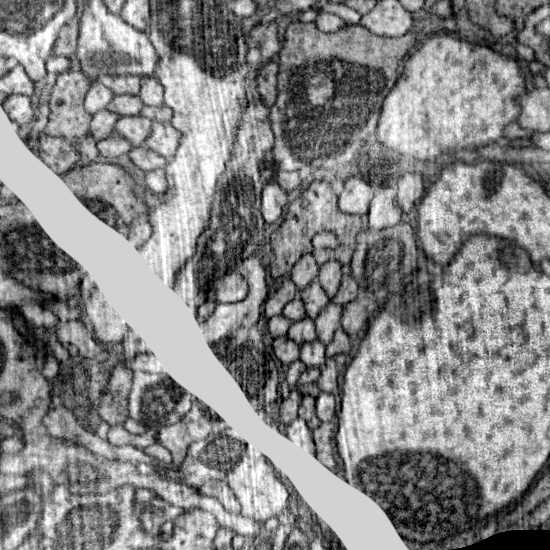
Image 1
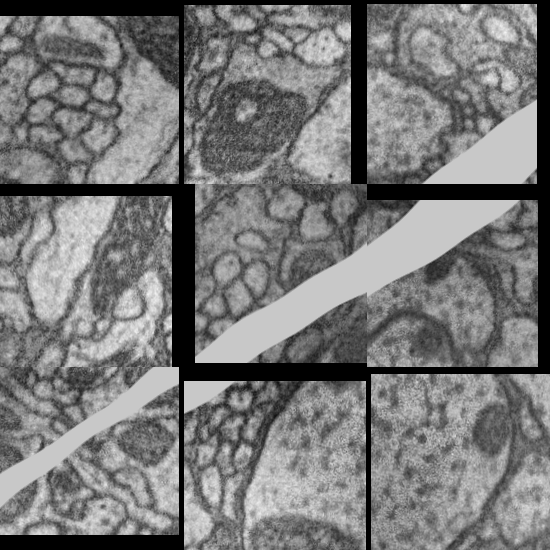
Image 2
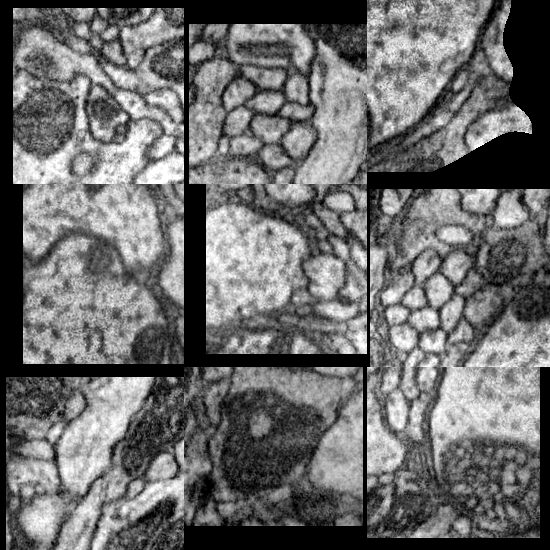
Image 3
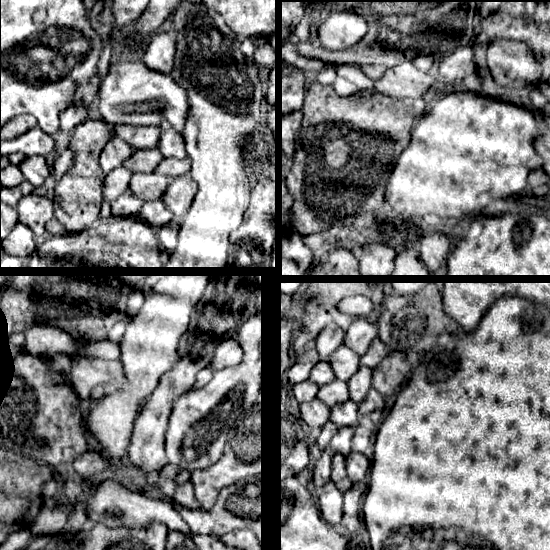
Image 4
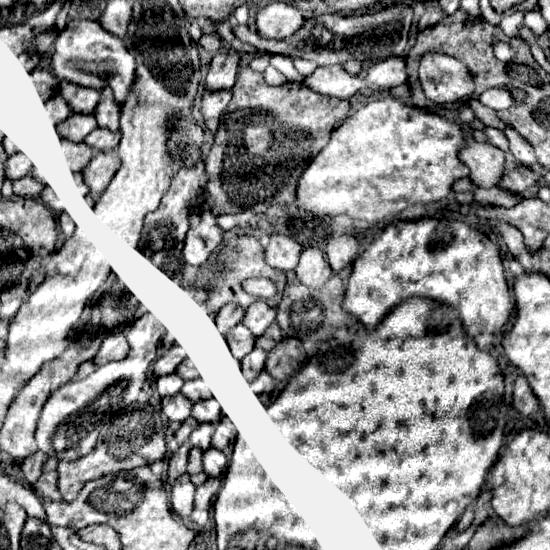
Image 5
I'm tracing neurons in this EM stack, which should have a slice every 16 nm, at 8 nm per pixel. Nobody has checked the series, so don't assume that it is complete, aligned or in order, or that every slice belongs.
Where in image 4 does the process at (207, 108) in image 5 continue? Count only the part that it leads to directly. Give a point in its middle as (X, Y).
(286, 127)

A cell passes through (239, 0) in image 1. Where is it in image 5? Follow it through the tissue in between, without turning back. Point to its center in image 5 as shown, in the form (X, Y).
(212, 44)

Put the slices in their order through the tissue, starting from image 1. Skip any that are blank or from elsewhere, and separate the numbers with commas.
1, 2, 3, 4, 5

